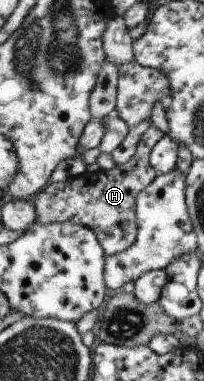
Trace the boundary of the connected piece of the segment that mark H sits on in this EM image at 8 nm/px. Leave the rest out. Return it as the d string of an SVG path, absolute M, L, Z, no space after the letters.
M151 123L144 137L141 138L137 153L125 165L118 165L113 170L101 170L95 173L87 171L84 177L77 176L69 179L69 181L51 181L33 200L33 203L36 204L37 223L49 225L55 222L73 222L92 228L103 244L107 255L115 255L125 248L132 246L138 236L138 217L136 216L137 198L157 179L159 172L157 168L152 166L150 158L153 148L163 139L163 136L165 134Z

